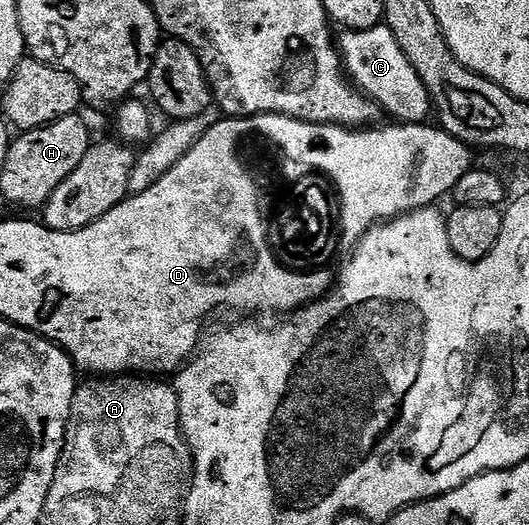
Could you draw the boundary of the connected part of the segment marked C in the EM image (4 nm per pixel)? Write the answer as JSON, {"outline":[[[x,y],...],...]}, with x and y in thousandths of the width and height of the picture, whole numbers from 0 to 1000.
{"outline":[[[730,48],[688,59],[650,57],[647,65],[637,74],[641,107],[648,112],[648,133],[669,164],[756,236],[807,234],[817,225],[811,177],[796,147],[788,147],[788,131],[773,124],[773,109],[758,101],[758,86],[750,86]]]}

